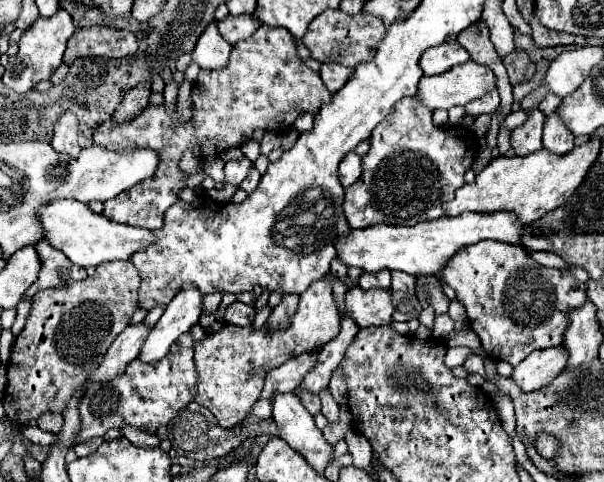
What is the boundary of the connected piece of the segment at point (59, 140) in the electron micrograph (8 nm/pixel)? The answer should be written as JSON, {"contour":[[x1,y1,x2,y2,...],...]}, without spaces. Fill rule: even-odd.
{"contour":[[64,113,58,123,54,125,54,137,52,137,54,151,62,155,70,155,70,159,76,159,80,155,78,145,78,119,74,113]]}

